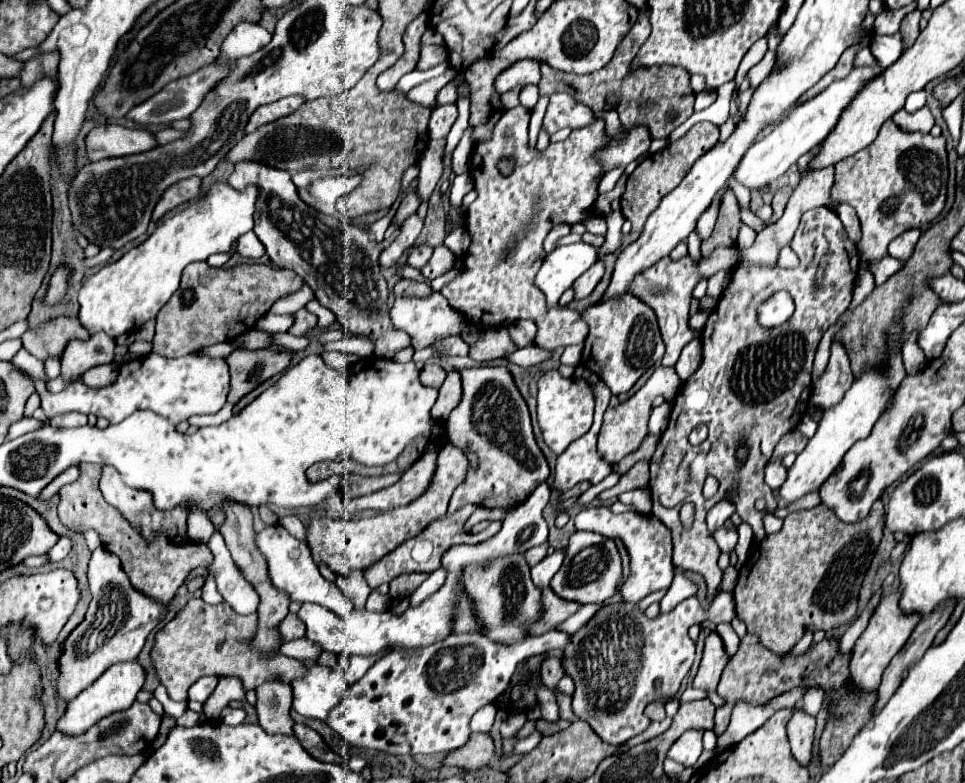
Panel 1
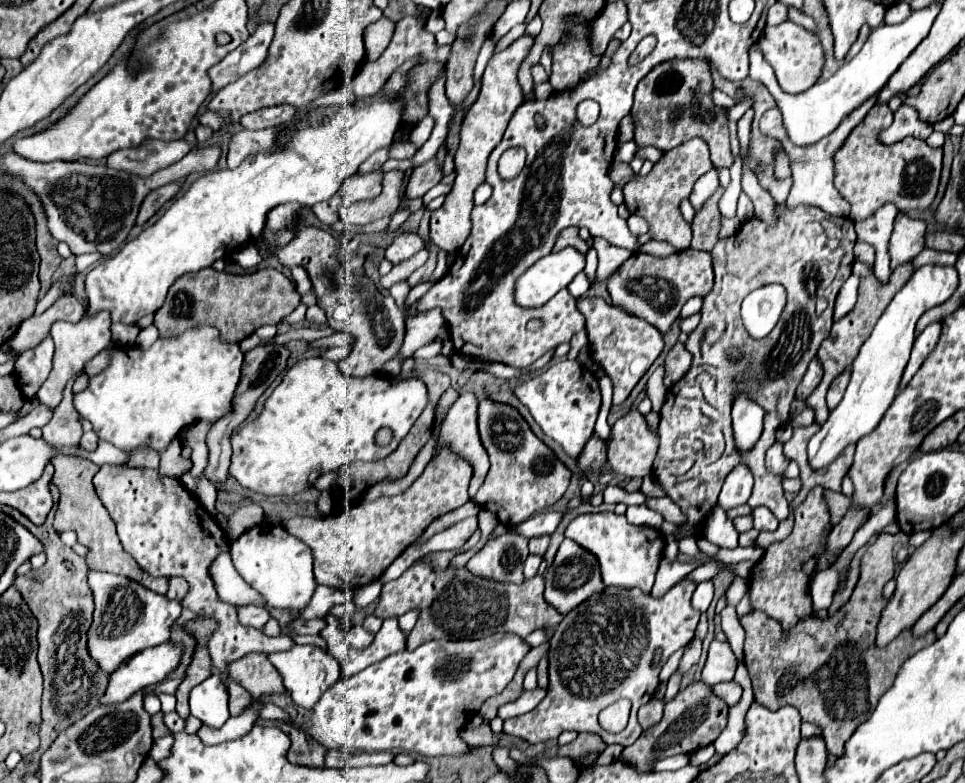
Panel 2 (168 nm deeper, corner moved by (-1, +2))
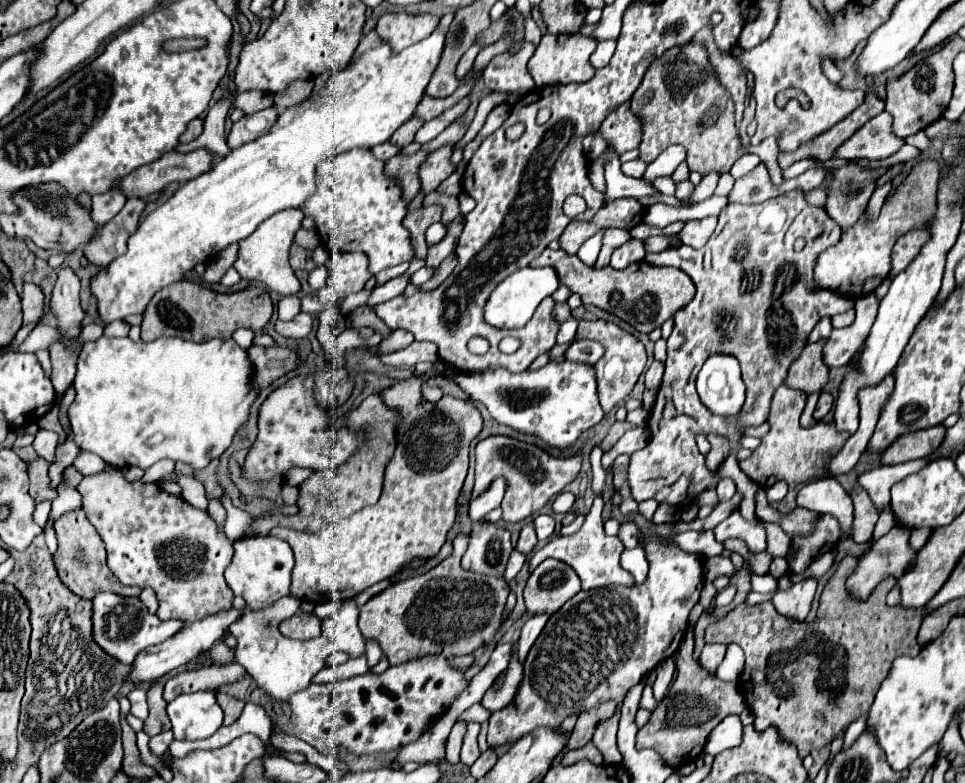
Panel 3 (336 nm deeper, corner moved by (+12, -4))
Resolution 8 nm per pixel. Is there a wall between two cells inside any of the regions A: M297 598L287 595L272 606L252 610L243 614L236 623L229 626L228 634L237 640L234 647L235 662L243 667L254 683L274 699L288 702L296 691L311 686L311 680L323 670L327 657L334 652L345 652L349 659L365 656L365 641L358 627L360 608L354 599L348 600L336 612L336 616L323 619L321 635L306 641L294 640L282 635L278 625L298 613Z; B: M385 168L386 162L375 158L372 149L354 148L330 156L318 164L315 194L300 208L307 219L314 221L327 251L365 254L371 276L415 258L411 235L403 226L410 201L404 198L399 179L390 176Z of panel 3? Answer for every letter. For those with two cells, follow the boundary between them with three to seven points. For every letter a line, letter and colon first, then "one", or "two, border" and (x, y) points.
A: one
B: one

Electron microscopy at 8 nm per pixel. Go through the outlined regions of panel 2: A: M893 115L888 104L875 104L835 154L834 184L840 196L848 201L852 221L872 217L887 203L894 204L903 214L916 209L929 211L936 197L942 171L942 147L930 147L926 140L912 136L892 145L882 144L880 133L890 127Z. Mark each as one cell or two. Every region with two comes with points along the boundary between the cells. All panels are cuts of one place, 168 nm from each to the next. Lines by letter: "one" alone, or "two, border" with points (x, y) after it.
A: one

